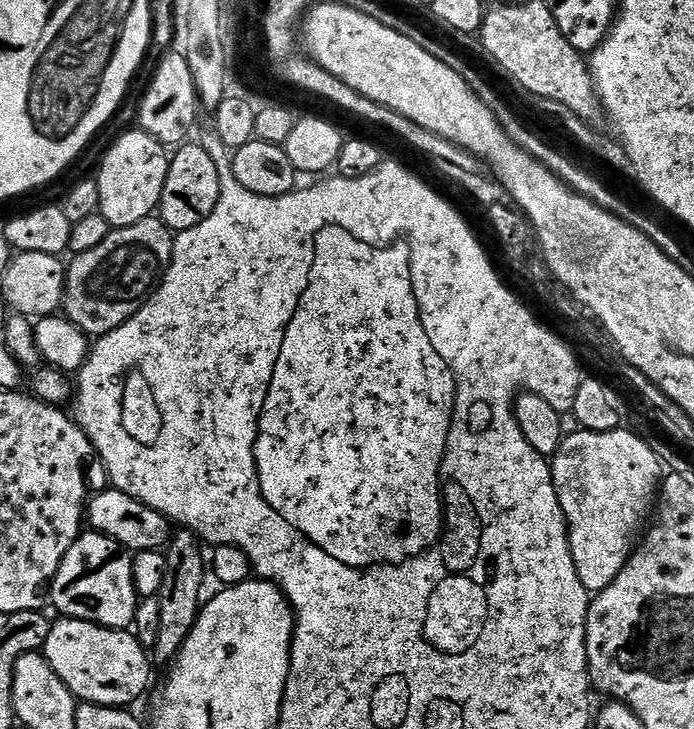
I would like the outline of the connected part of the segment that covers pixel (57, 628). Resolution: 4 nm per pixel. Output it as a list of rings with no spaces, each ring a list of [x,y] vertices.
[[[60,618],[57,621],[52,624],[42,654],[77,701],[107,708],[128,708],[147,690],[152,680],[149,653],[131,631],[104,628],[88,620]]]

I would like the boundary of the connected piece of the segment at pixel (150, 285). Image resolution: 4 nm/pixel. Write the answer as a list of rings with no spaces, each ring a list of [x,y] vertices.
[[[155,215],[134,222],[134,226],[114,228],[98,246],[77,252],[66,264],[62,315],[74,326],[99,338],[125,324],[148,299],[164,269],[172,261],[174,233]]]

